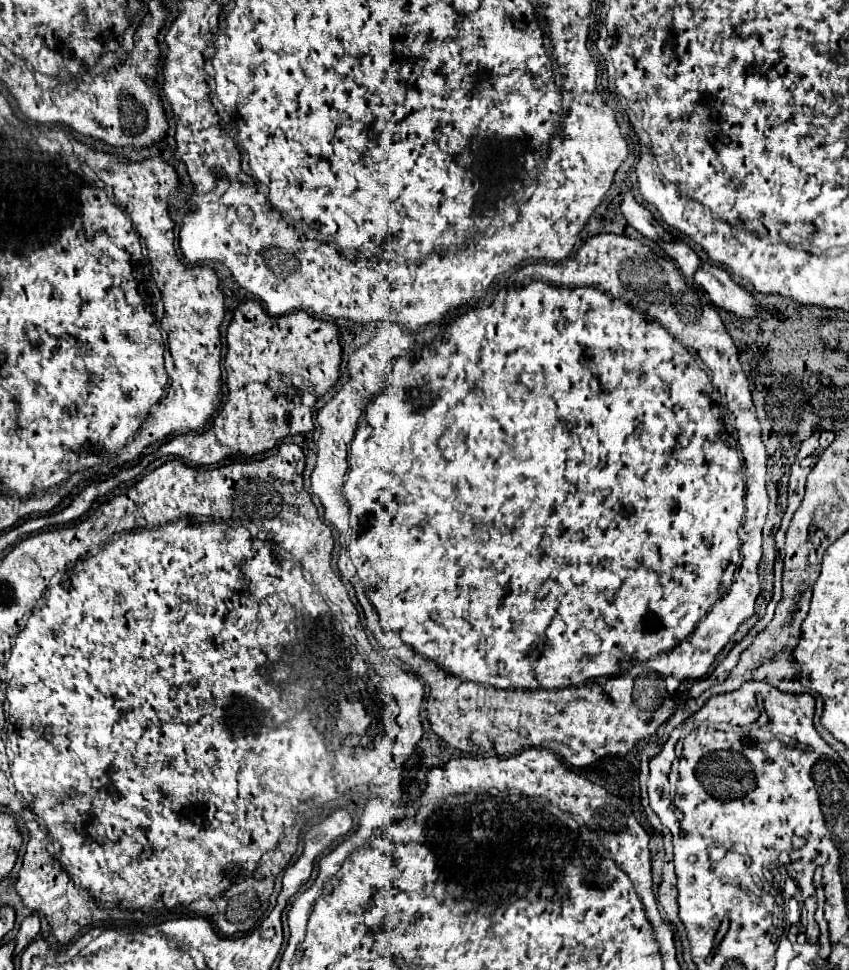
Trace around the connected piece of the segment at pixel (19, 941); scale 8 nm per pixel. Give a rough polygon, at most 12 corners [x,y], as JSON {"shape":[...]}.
{"shape":[[30,914],[20,924],[16,954],[20,954],[40,932],[38,914]]}

